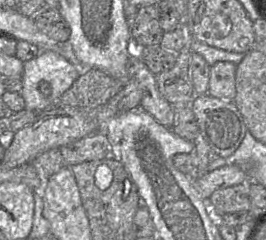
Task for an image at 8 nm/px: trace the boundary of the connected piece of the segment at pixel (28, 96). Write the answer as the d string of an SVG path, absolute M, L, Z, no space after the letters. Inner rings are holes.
M40 51L40 53L31 60L25 61L23 67L21 96L25 102L25 108L28 110L44 110L48 106L58 106L60 97L73 85L75 80L81 74L81 66L75 66L61 54L55 51ZM41 84L48 84L50 93L48 97L43 95Z

